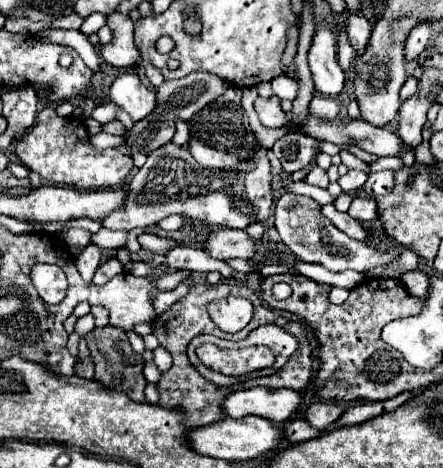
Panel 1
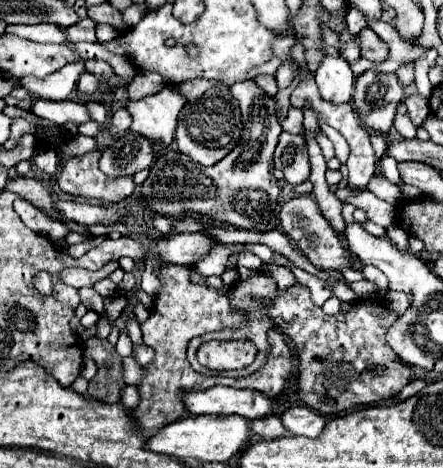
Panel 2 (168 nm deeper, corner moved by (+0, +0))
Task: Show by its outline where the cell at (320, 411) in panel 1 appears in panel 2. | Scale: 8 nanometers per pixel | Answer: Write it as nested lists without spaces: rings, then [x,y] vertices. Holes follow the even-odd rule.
[[[290,407],[280,415],[280,421],[292,435],[302,437],[318,437],[326,425],[326,417],[310,407]]]

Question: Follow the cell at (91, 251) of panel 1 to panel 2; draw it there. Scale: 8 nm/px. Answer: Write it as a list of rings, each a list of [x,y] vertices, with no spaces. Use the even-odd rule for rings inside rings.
[[[80,289],[80,299],[82,299],[82,305],[86,305],[88,309],[92,309],[98,314],[102,314],[104,311],[104,305],[102,305],[104,299],[94,289]]]

